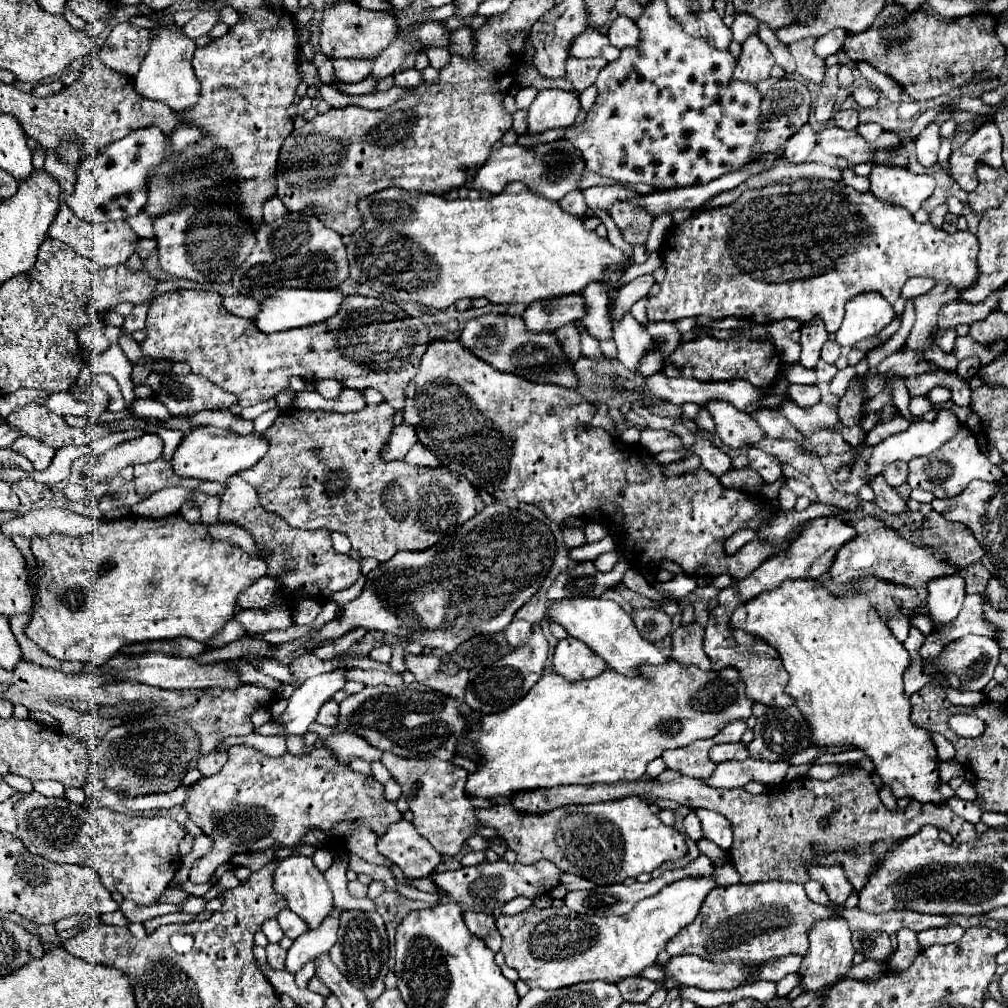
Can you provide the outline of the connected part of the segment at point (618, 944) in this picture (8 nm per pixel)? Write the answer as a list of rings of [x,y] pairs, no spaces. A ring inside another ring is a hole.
[[[713,876],[709,878],[685,878],[677,880],[673,884],[667,884],[657,892],[653,898],[641,900],[629,914],[623,916],[581,916],[567,906],[561,908],[529,908],[525,912],[505,916],[501,914],[497,918],[497,930],[501,924],[501,936],[503,936],[503,946],[501,952],[505,954],[507,966],[515,968],[519,972],[519,978],[529,986],[529,988],[543,988],[543,990],[555,990],[563,986],[573,986],[581,982],[593,982],[593,980],[605,980],[605,982],[619,982],[627,976],[639,976],[647,966],[653,966],[657,962],[657,954],[665,950],[667,942],[693,918],[697,916],[705,896],[715,888]]]

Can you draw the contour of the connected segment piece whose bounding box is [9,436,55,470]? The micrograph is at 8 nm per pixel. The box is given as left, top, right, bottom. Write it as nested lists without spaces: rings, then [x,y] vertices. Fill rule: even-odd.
[[[27,436],[17,438],[9,448],[11,448],[13,452],[29,458],[31,464],[35,466],[35,470],[45,470],[45,468],[51,464],[53,456],[55,456],[55,450],[53,450],[53,448],[45,446],[43,442],[35,440],[35,438],[27,438]]]

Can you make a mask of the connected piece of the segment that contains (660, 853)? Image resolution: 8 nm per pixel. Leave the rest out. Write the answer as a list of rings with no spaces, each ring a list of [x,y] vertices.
[[[637,796],[625,800],[611,800],[601,804],[571,804],[555,810],[555,816],[521,816],[511,804],[495,806],[489,810],[475,810],[477,820],[483,826],[499,830],[499,836],[517,854],[517,862],[533,864],[543,858],[551,860],[559,870],[579,874],[593,884],[621,884],[627,878],[637,878],[639,874],[649,874],[663,862],[681,860],[687,854],[687,842],[681,832],[665,826],[655,814],[651,814],[649,804]]]

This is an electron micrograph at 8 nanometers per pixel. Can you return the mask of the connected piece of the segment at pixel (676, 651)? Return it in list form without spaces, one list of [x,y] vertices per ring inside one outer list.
[[[693,622],[687,626],[679,626],[673,636],[673,660],[683,666],[699,666],[701,670],[709,670],[711,662],[703,652],[703,634],[705,630]]]

